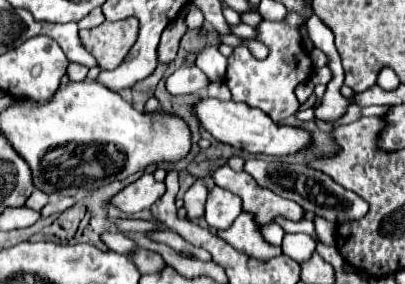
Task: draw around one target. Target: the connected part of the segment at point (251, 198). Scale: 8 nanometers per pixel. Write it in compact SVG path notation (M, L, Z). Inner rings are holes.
M222 165L212 173L212 177L218 187L228 189L242 199L242 211L252 213L258 227L274 223L276 217L284 217L290 221L300 221L304 217L304 209L298 203L282 199L270 189L258 187L258 183L254 183L254 177L244 171L240 173L230 169L228 165Z

